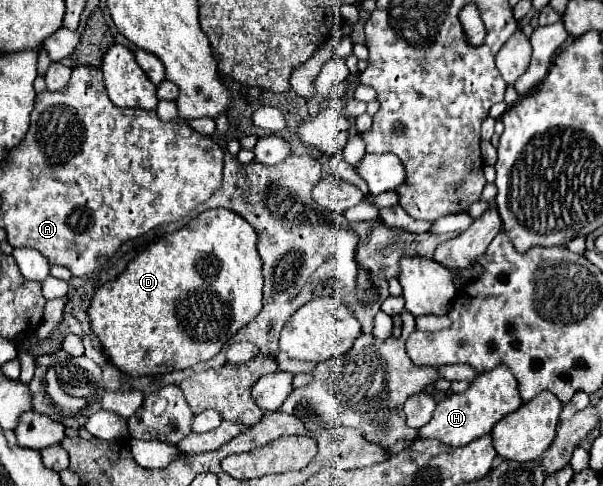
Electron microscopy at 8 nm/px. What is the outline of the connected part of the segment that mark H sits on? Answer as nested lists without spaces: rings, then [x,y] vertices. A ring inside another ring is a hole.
[[[498,365],[498,369],[484,371],[482,377],[478,377],[478,381],[472,381],[464,393],[456,393],[440,401],[434,409],[432,419],[418,429],[418,437],[436,439],[450,447],[464,447],[470,441],[492,433],[494,425],[504,415],[514,413],[520,405],[522,405],[522,399],[510,369],[506,369],[504,365]]]

